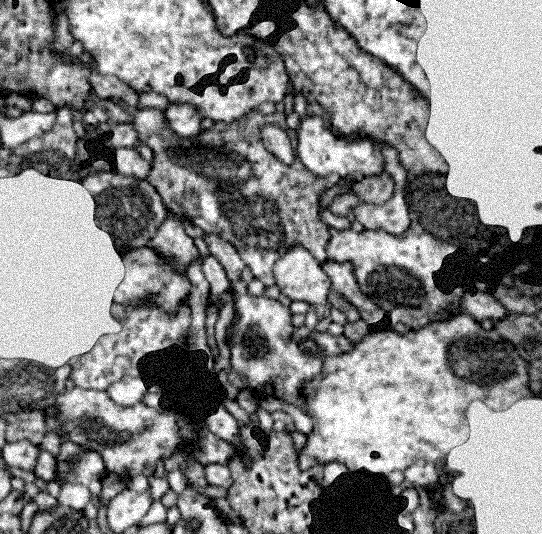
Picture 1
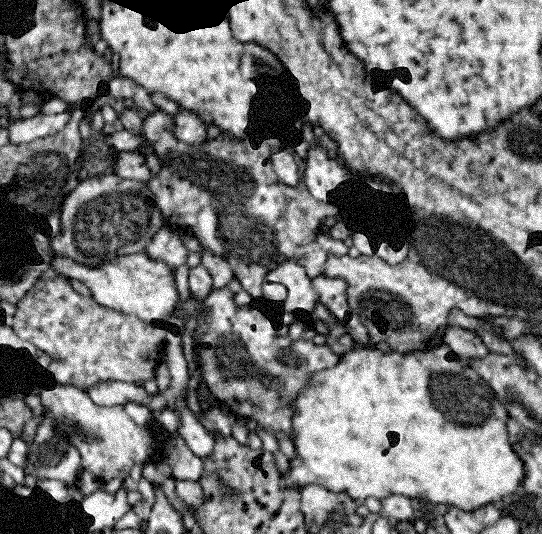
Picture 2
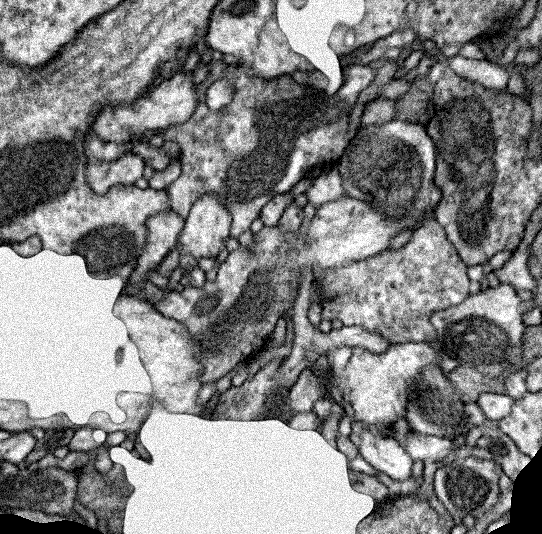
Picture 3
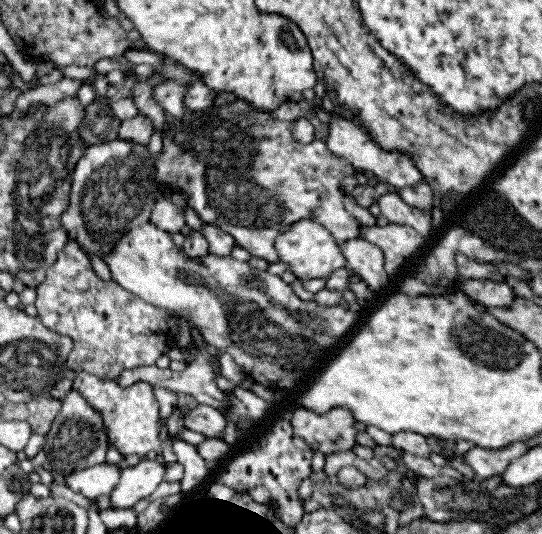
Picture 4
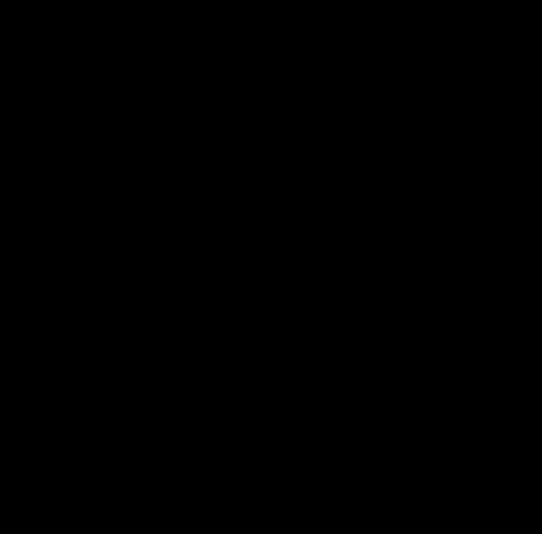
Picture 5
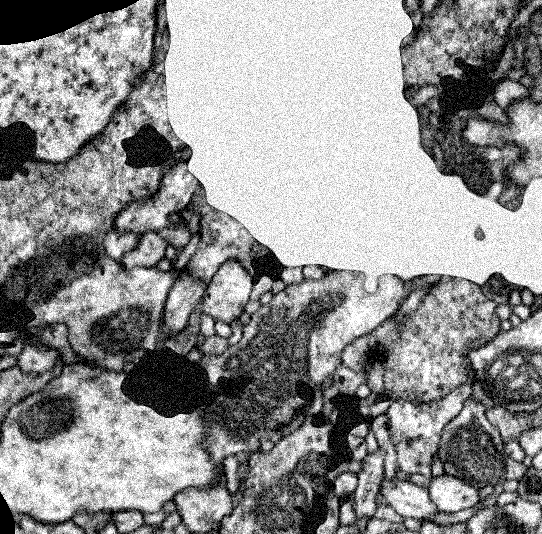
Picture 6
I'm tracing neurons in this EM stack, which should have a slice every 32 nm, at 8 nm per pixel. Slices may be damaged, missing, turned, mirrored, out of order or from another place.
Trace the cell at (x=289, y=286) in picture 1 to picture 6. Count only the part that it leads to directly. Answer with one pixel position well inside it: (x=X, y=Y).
(x=226, y=298)

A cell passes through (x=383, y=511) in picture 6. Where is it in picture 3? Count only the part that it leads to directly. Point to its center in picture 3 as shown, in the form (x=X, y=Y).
(x=360, y=465)

